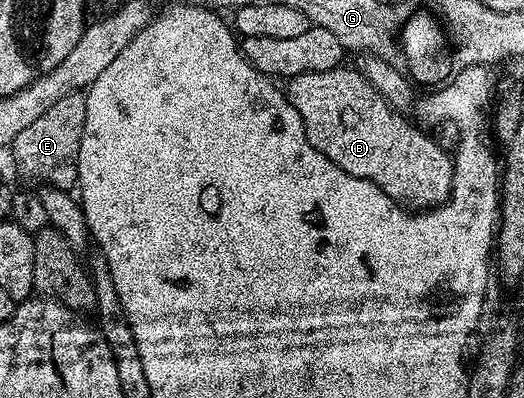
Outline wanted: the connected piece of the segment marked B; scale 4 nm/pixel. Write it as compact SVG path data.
M347 66L338 68L331 68L329 72L307 72L301 76L293 76L287 81L288 88L286 87L286 95L288 101L292 103L292 108L298 110L298 114L304 120L304 129L306 130L306 138L310 142L310 146L314 146L314 150L318 150L322 154L326 154L326 158L330 158L330 162L337 164L342 171L350 174L354 178L362 178L369 184L376 184L384 193L399 202L401 205L407 206L412 210L427 210L429 208L439 208L440 205L448 201L449 196L452 194L452 171L453 171L453 157L443 152L430 137L424 132L419 132L410 121L407 120L407 115L401 114L399 111L393 109L386 98L382 98L382 94L378 94L376 87L371 84L364 77L363 71L357 70Z

